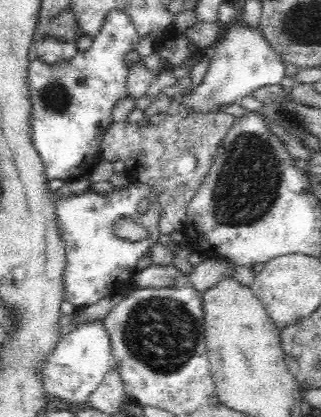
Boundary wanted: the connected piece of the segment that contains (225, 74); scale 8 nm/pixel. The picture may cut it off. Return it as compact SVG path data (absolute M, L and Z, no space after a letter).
M237 21L231 26L227 35L220 40L221 44L217 46L215 53L211 56L211 62L208 72L203 78L203 81L195 90L188 90L185 92L185 98L180 101L183 106L187 107L189 111L195 113L213 113L225 109L232 103L240 103L246 96L251 96L258 88L264 86L279 85L286 76L286 64L277 55L277 52L271 49L271 46L265 41L265 36L260 28L253 28L252 26L245 26Z

